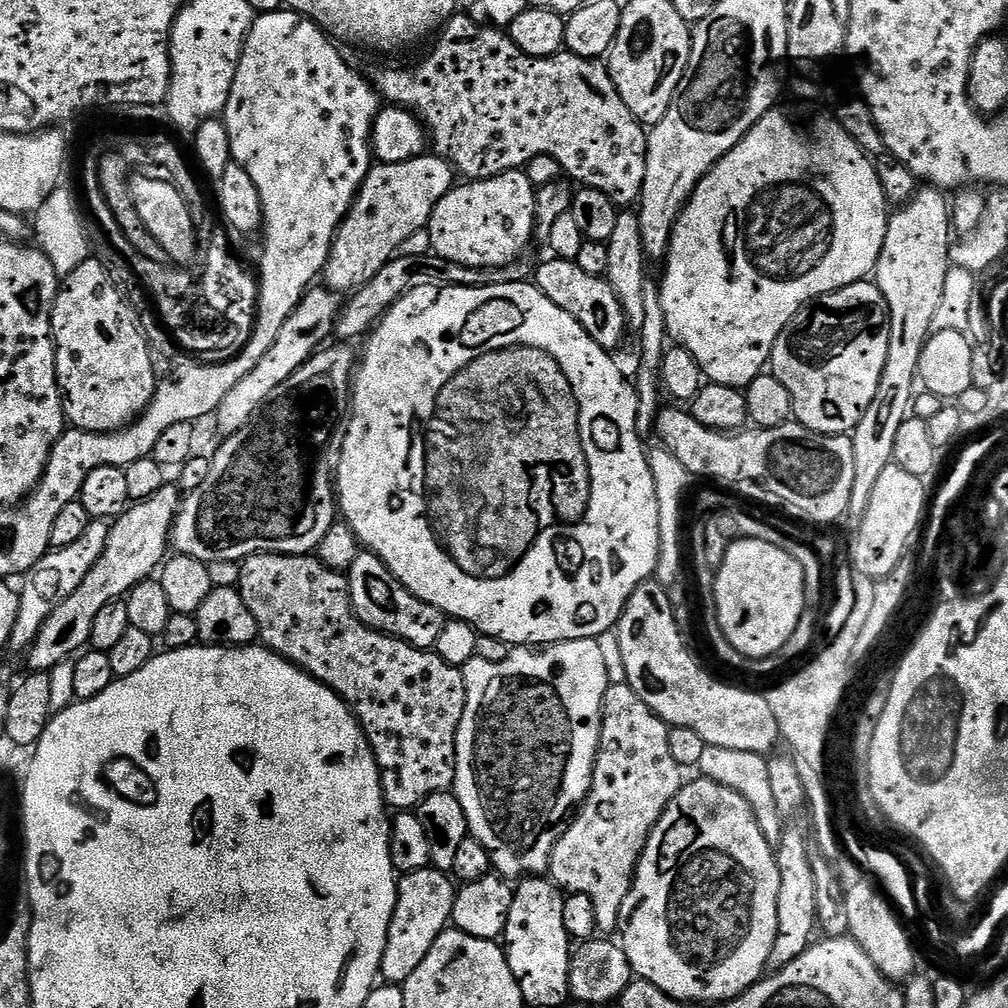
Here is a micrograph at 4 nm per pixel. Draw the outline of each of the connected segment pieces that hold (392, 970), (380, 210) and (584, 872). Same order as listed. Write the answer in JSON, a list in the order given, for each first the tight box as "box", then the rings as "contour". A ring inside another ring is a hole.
[{"box":[380,866,457,986],"contour":[[[431,866],[417,872],[403,873],[399,877],[396,909],[390,922],[380,967],[380,976],[387,983],[402,986],[410,978],[410,974],[414,974],[414,970],[422,966],[422,958],[430,954],[430,946],[434,946],[436,939],[449,927],[457,891],[457,885],[445,873]]]},{"box":[322,154,454,294],"contour":[[[421,154],[406,162],[377,163],[373,166],[356,195],[352,209],[348,211],[347,218],[340,224],[340,229],[332,240],[332,249],[322,273],[323,283],[334,292],[351,294],[366,282],[370,282],[370,278],[374,278],[374,274],[378,274],[378,270],[382,270],[382,266],[386,266],[397,255],[402,242],[406,242],[410,234],[427,229],[434,206],[438,206],[440,199],[454,187],[452,176],[454,177],[452,165],[435,154]]]},{"box":[548,683,686,934],"contour":[[[609,683],[602,706],[600,749],[596,751],[596,765],[592,771],[592,789],[578,815],[568,825],[562,838],[554,846],[552,861],[548,863],[550,879],[565,893],[586,894],[594,902],[597,929],[604,934],[617,931],[622,902],[630,894],[636,867],[644,852],[654,826],[662,818],[668,803],[680,793],[686,783],[685,773],[670,754],[669,726],[638,696],[628,683]]]}]

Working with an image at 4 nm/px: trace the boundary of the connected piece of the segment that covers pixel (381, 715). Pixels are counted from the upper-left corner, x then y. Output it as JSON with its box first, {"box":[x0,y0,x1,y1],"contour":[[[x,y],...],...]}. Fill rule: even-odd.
{"box":[238,552,466,810],"contour":[[[259,552],[256,556],[250,556],[240,564],[240,583],[238,591],[242,594],[242,602],[246,602],[246,607],[250,609],[250,614],[254,614],[254,622],[258,622],[260,631],[259,639],[263,647],[269,648],[271,652],[288,660],[291,664],[313,676],[318,682],[322,682],[330,690],[334,690],[348,704],[348,709],[354,713],[357,722],[362,726],[366,738],[372,747],[374,758],[380,767],[380,781],[384,791],[384,803],[392,810],[414,810],[430,794],[447,792],[456,782],[456,739],[458,738],[458,726],[462,722],[462,714],[466,706],[466,682],[463,671],[450,662],[442,662],[442,658],[435,650],[425,650],[410,646],[404,640],[397,640],[394,636],[388,636],[384,632],[375,632],[368,628],[356,616],[356,611],[352,608],[352,599],[348,589],[348,577],[343,571],[336,571],[324,565],[315,555],[306,556],[283,556],[277,552]]]}

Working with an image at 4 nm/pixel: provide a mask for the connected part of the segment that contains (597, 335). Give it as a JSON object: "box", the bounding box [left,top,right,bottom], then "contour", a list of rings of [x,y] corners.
{"box":[534,258,629,350],"contour":[[[548,258],[545,264],[536,264],[534,268],[534,283],[537,288],[554,302],[566,314],[570,314],[598,342],[598,346],[615,350],[624,340],[624,332],[629,331],[628,320],[622,310],[622,302],[618,302],[618,294],[610,286],[603,275],[595,276],[582,270],[574,260],[557,260]]]}

